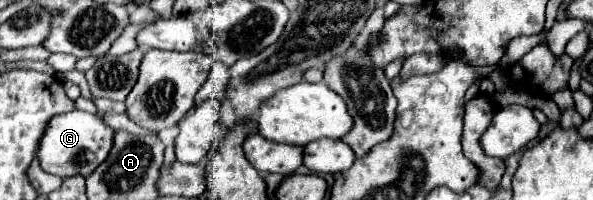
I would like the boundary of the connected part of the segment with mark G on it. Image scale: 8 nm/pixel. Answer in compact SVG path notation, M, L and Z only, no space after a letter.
M72 110L60 116L54 116L42 136L42 144L38 150L38 160L42 168L50 174L58 174L62 178L66 176L88 176L94 172L94 168L104 162L112 148L114 130L104 124L104 120L98 114L88 114L82 110Z

